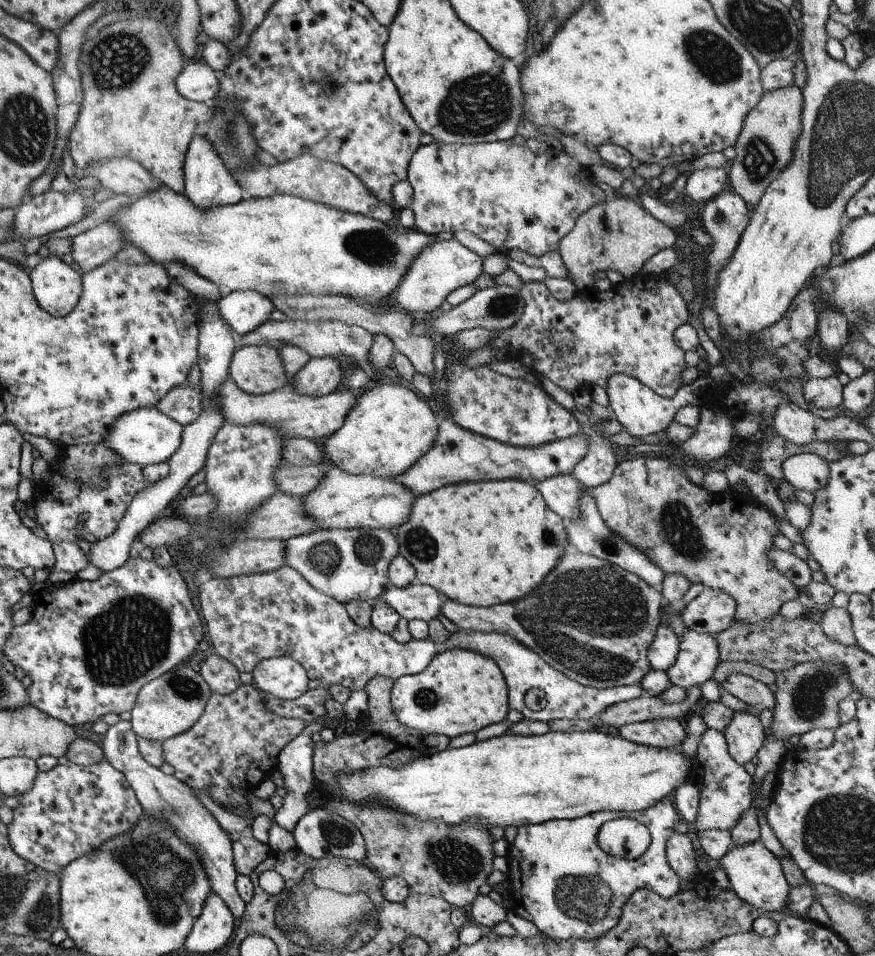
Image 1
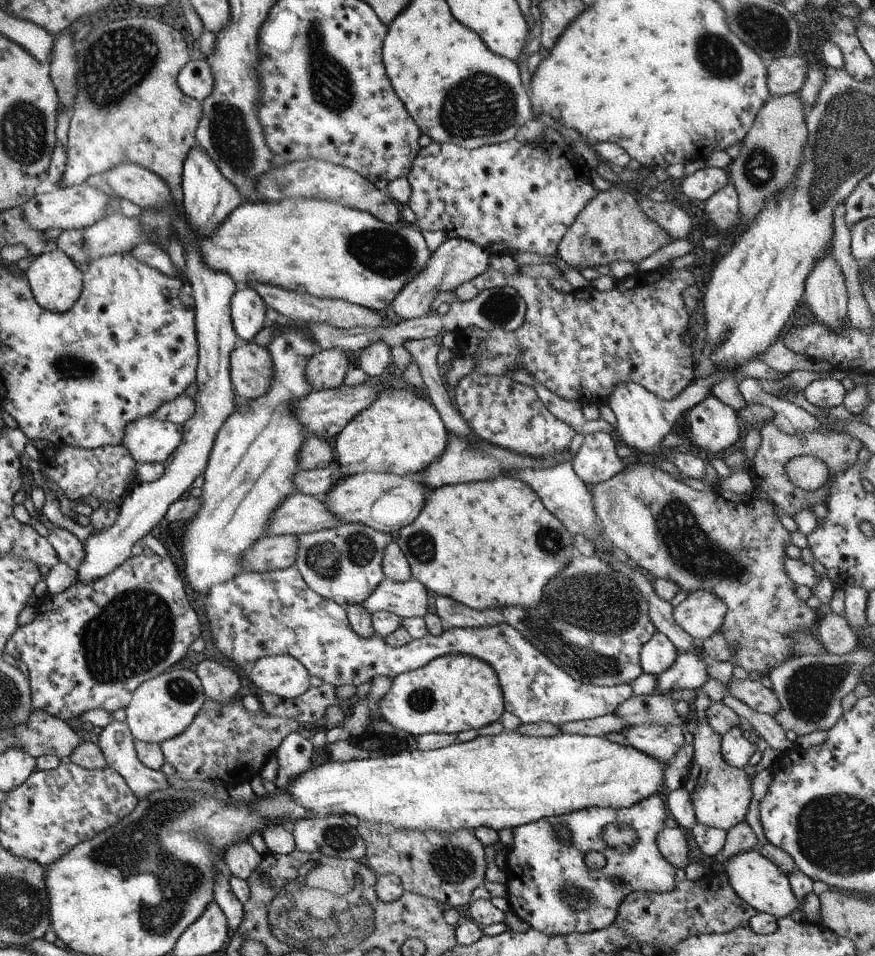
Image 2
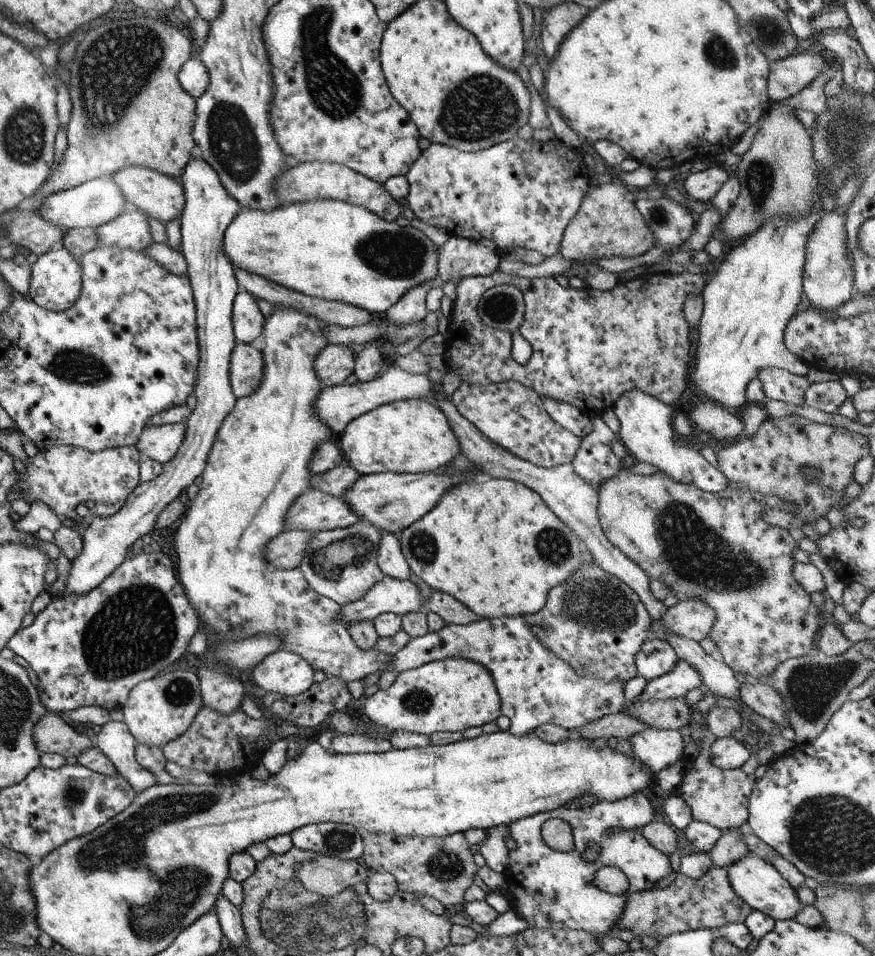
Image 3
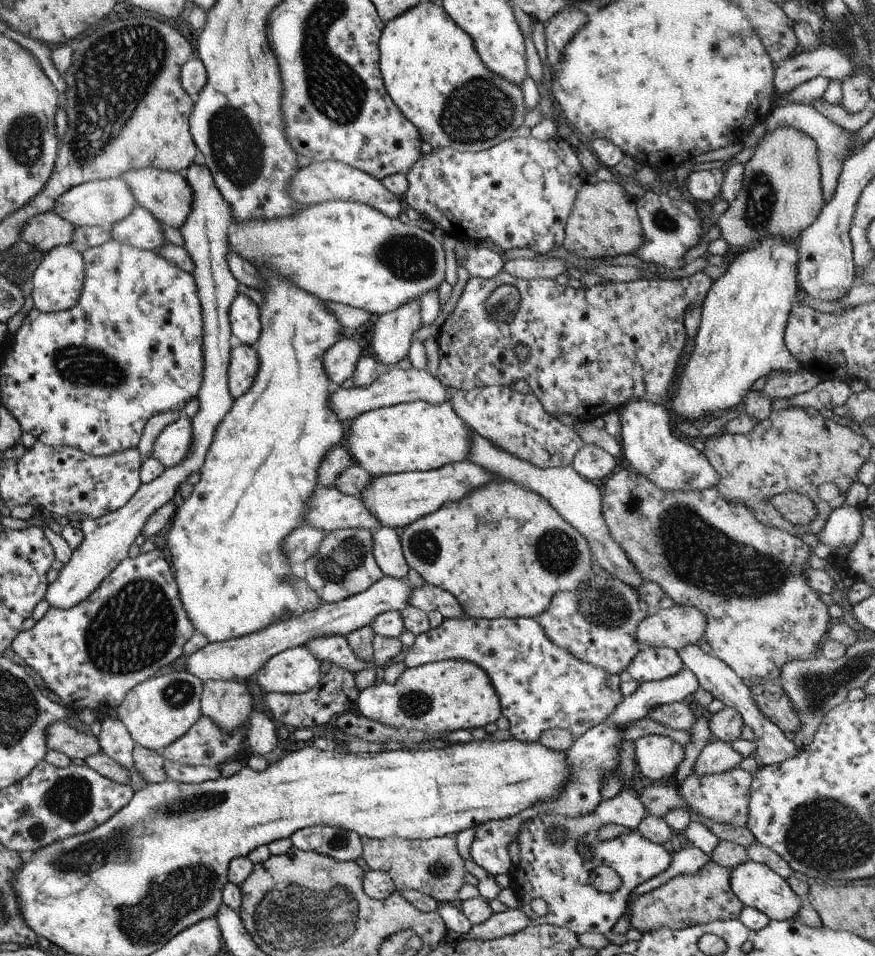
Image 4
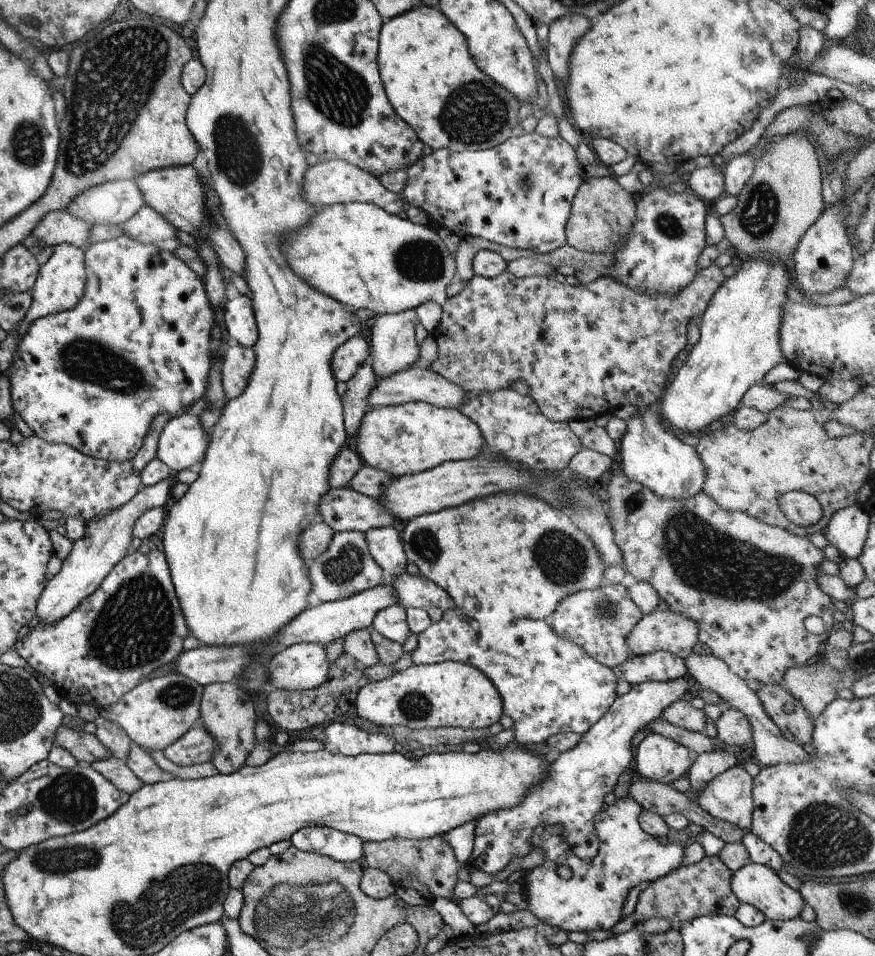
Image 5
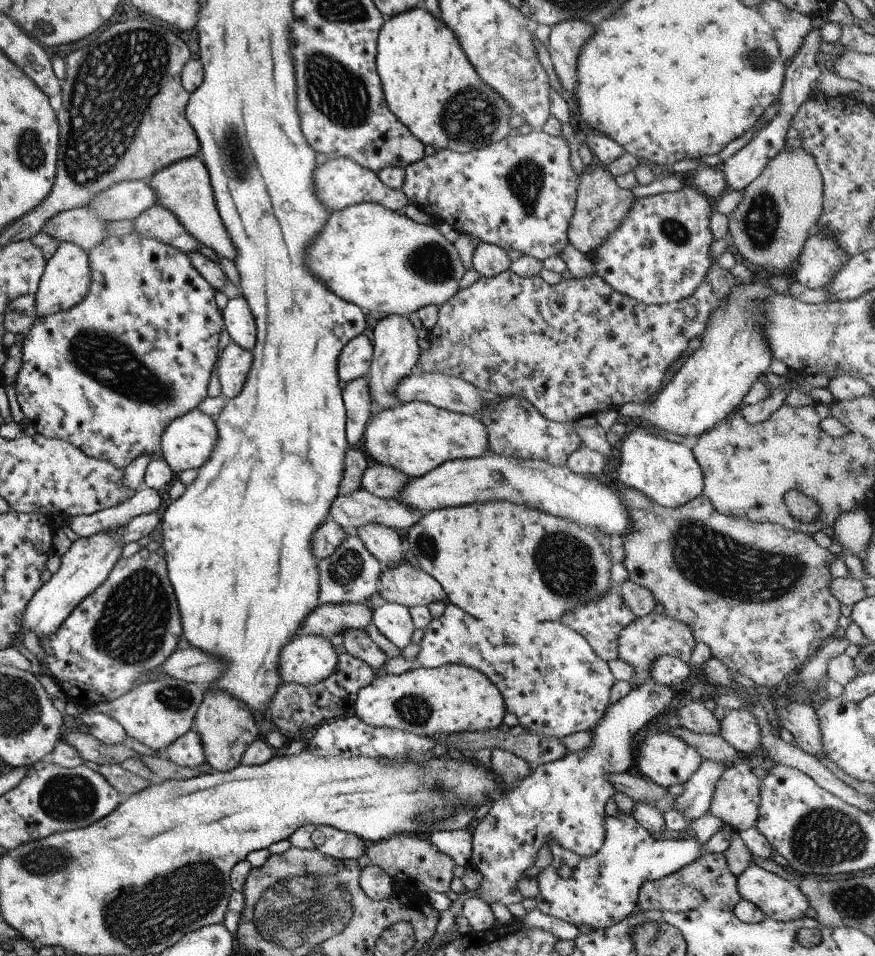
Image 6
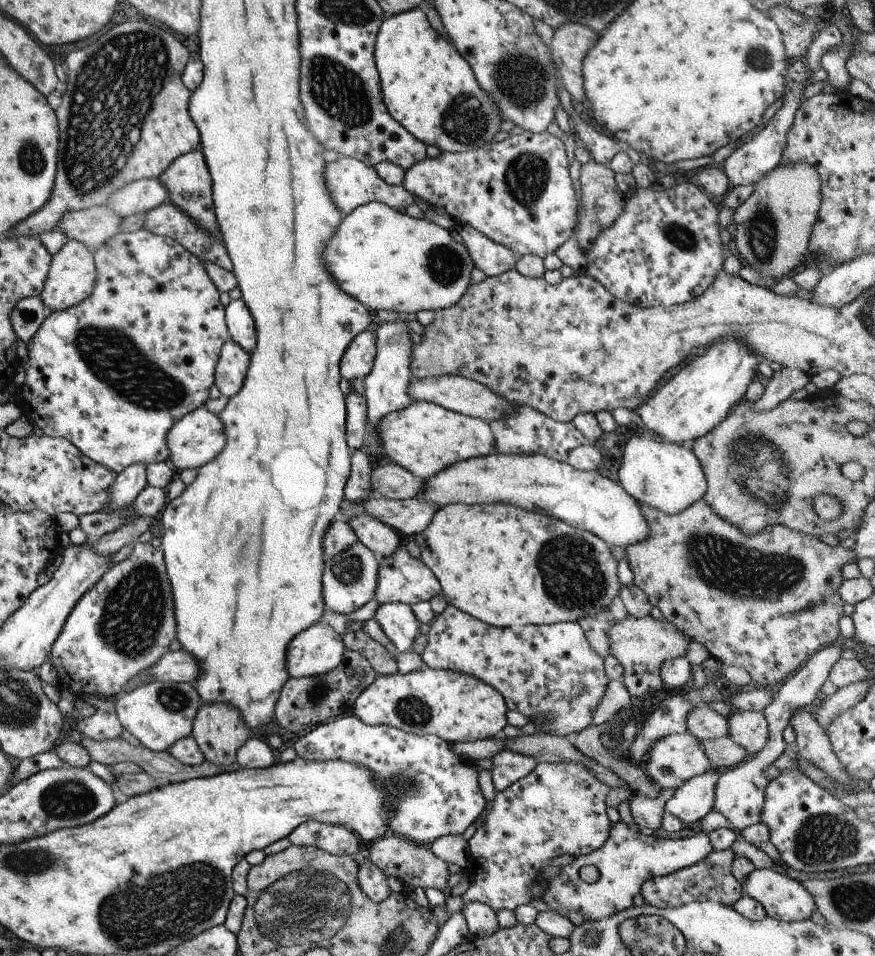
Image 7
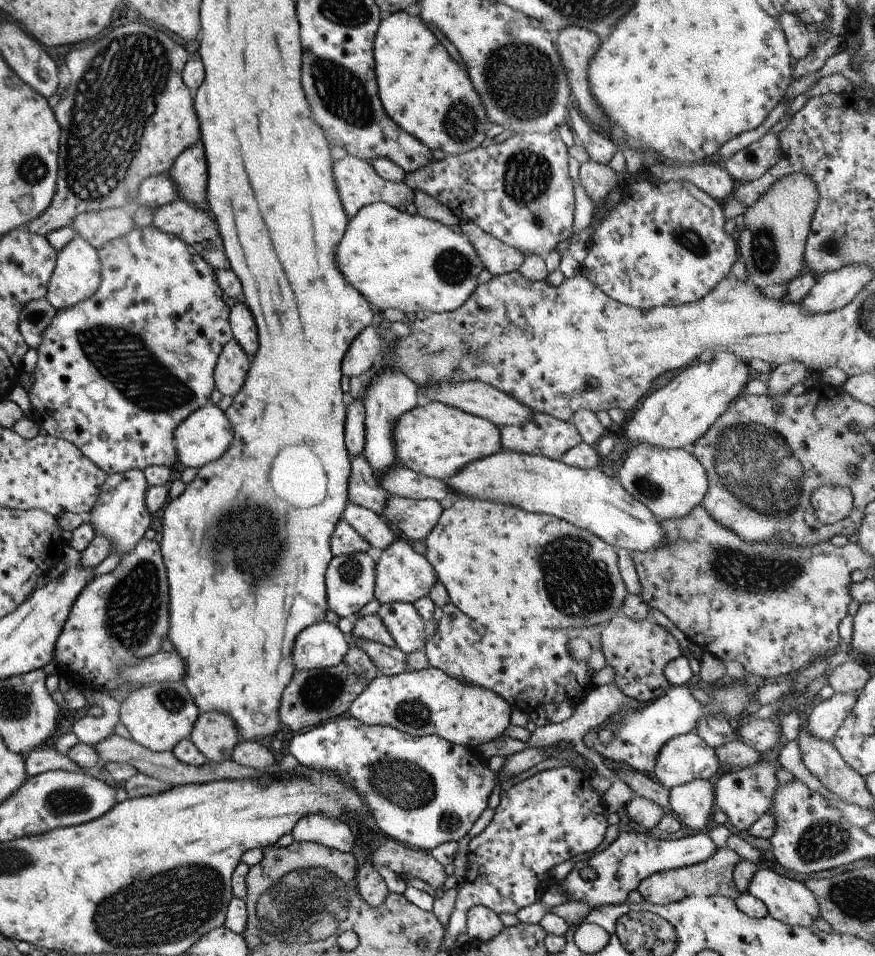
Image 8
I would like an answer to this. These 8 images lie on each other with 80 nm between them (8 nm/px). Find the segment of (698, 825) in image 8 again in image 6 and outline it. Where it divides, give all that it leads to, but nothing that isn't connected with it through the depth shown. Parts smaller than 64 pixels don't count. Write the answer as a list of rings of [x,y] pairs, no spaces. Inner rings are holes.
[[[701,759],[695,772],[683,783],[683,792],[675,797],[672,810],[679,811],[688,821],[707,814],[713,785],[725,769],[721,761]]]

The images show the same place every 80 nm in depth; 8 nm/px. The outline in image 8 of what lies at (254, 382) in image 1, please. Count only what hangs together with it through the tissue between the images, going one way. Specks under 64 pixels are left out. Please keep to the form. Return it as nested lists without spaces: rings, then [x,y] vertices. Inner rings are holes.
[[[235,339],[228,340],[216,358],[212,374],[214,388],[225,396],[237,394],[243,386],[250,359]]]

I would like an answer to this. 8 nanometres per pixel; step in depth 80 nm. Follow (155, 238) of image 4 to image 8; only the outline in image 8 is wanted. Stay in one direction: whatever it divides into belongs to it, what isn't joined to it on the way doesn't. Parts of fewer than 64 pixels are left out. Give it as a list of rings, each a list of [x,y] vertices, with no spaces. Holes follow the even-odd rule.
[[[179,198],[170,203],[157,207],[152,211],[151,226],[161,232],[176,236],[181,242],[188,244],[191,248],[213,269],[227,270],[227,257],[224,253],[221,237],[216,229],[215,222],[210,212],[202,211]]]

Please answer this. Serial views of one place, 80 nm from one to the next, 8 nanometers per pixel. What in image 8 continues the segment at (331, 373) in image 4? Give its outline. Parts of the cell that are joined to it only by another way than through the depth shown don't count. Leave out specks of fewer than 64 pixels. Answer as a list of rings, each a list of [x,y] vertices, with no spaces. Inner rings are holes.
[[[365,327],[349,344],[349,350],[343,356],[341,362],[341,374],[347,378],[359,382],[374,366],[381,354],[382,340],[375,330]]]

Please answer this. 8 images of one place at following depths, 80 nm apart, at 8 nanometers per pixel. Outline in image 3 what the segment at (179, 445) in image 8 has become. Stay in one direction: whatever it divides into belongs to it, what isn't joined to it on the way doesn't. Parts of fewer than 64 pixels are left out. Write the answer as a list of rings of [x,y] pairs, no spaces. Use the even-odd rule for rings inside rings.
[[[184,421],[163,425],[145,424],[133,446],[141,456],[162,465],[178,451],[185,429]]]

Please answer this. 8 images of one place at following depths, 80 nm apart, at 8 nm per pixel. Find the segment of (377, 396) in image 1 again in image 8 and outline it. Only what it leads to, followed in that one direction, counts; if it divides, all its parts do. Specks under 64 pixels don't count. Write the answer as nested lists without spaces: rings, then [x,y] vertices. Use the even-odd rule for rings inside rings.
[[[430,401],[423,406],[415,405],[411,410],[400,414],[392,426],[392,443],[397,463],[424,477],[442,481],[449,480],[462,466],[499,452],[499,435],[498,428],[488,420],[441,404],[439,401]]]

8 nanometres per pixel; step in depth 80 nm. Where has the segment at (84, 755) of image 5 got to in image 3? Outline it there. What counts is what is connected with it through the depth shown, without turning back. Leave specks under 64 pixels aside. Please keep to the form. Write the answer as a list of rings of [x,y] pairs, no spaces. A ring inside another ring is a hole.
[[[43,713],[30,730],[34,745],[41,753],[55,753],[65,758],[75,758],[82,750],[91,747],[89,738],[78,734],[60,717]]]

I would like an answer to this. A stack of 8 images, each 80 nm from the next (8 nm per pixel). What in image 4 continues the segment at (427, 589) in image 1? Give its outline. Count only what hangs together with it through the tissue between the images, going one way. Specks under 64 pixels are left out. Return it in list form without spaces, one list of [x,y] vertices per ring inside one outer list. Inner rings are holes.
[[[383,575],[367,590],[336,603],[323,603],[316,609],[307,611],[297,618],[267,625],[263,629],[237,638],[208,642],[201,649],[190,654],[185,662],[187,672],[204,680],[245,679],[255,674],[268,658],[278,652],[300,647],[307,639],[326,637],[327,635],[343,635],[370,625],[374,618],[385,611],[401,611],[410,600],[412,587],[406,579],[396,579]]]

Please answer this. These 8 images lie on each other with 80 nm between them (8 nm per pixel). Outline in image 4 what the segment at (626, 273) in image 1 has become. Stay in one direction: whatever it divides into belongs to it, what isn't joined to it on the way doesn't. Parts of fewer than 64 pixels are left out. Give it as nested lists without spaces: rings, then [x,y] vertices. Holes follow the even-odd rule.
[[[588,177],[580,186],[571,212],[566,218],[563,248],[581,259],[601,259],[631,254],[641,246],[643,239],[635,198],[617,182],[598,181]]]

